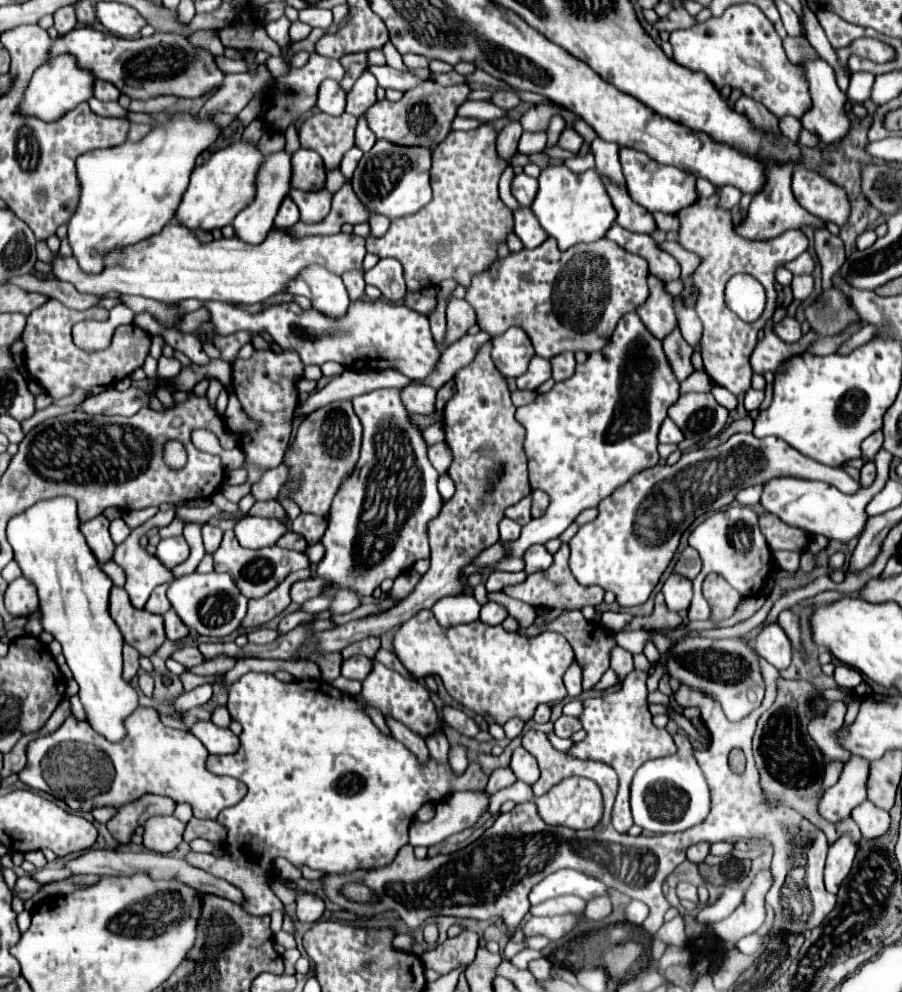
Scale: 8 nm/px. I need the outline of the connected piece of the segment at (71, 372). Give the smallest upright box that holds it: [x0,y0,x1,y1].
[22,299,152,399]

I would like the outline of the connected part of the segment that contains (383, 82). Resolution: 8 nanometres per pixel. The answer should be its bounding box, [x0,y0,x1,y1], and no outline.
[368,65,418,91]

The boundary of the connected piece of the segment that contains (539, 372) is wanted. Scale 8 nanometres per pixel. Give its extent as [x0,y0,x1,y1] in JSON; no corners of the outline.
[516,355,552,391]

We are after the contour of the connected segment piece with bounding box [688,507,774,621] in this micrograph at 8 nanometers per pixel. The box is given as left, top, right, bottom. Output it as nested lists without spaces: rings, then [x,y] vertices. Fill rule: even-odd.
[[[728,507],[726,511],[712,513],[704,523],[700,523],[690,533],[688,543],[690,543],[690,547],[694,547],[700,553],[700,559],[702,559],[702,571],[692,581],[694,599],[688,609],[690,621],[710,621],[712,619],[710,605],[706,603],[706,599],[702,597],[702,591],[700,591],[702,581],[708,573],[720,573],[740,593],[740,599],[750,599],[762,591],[762,587],[766,585],[766,579],[774,571],[772,553],[766,545],[766,539],[762,537],[762,533],[758,529],[756,513],[750,507]]]

